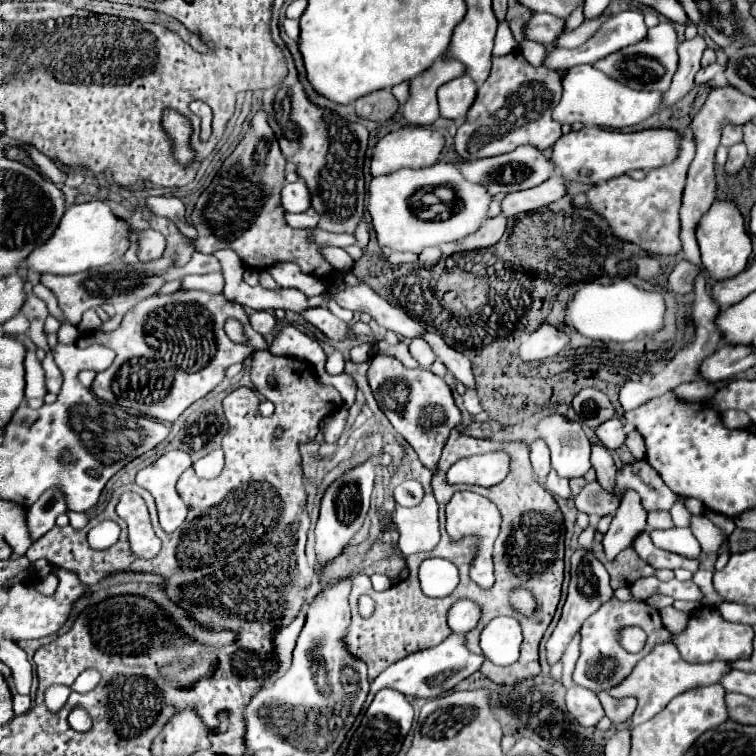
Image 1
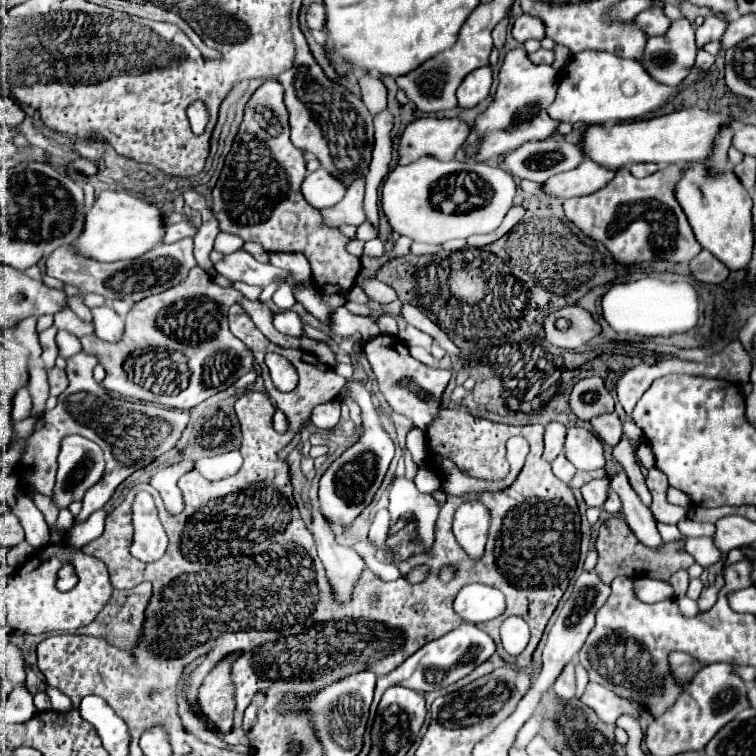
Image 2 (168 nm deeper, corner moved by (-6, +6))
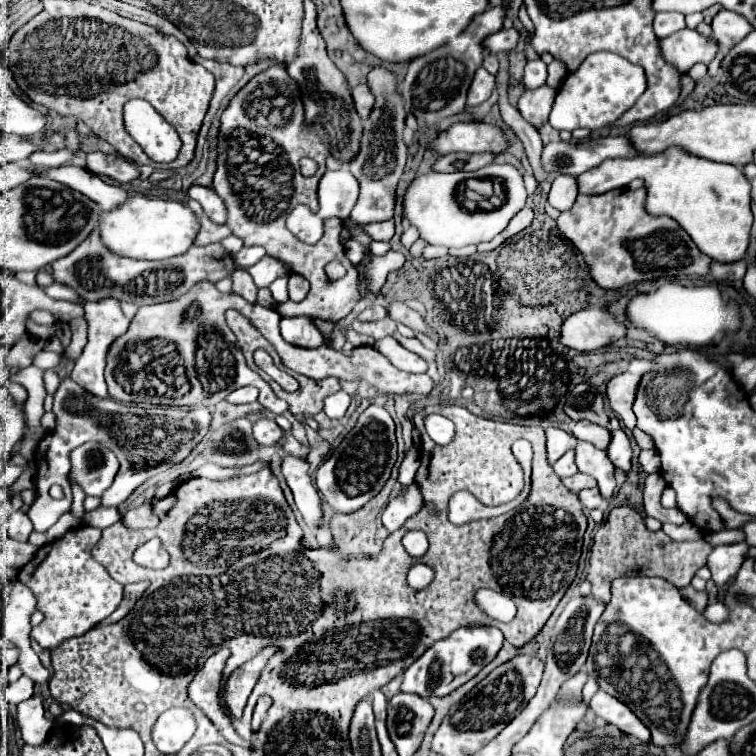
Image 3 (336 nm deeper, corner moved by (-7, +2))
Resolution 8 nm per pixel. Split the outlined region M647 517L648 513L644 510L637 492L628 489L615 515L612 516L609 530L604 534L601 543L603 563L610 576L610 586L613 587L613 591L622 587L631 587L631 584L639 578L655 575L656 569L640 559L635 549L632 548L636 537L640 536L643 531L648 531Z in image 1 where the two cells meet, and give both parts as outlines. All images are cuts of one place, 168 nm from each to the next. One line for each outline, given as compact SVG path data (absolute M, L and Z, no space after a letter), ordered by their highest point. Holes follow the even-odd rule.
M628 489L619 508L612 516L609 530L602 539L603 558L612 561L619 552L633 546L636 537L648 531L648 513L644 510L637 492Z
M630 547L619 552L612 561L603 560L610 576L613 591L622 587L631 587L635 581L643 577L655 575L655 568L640 559L634 548Z

